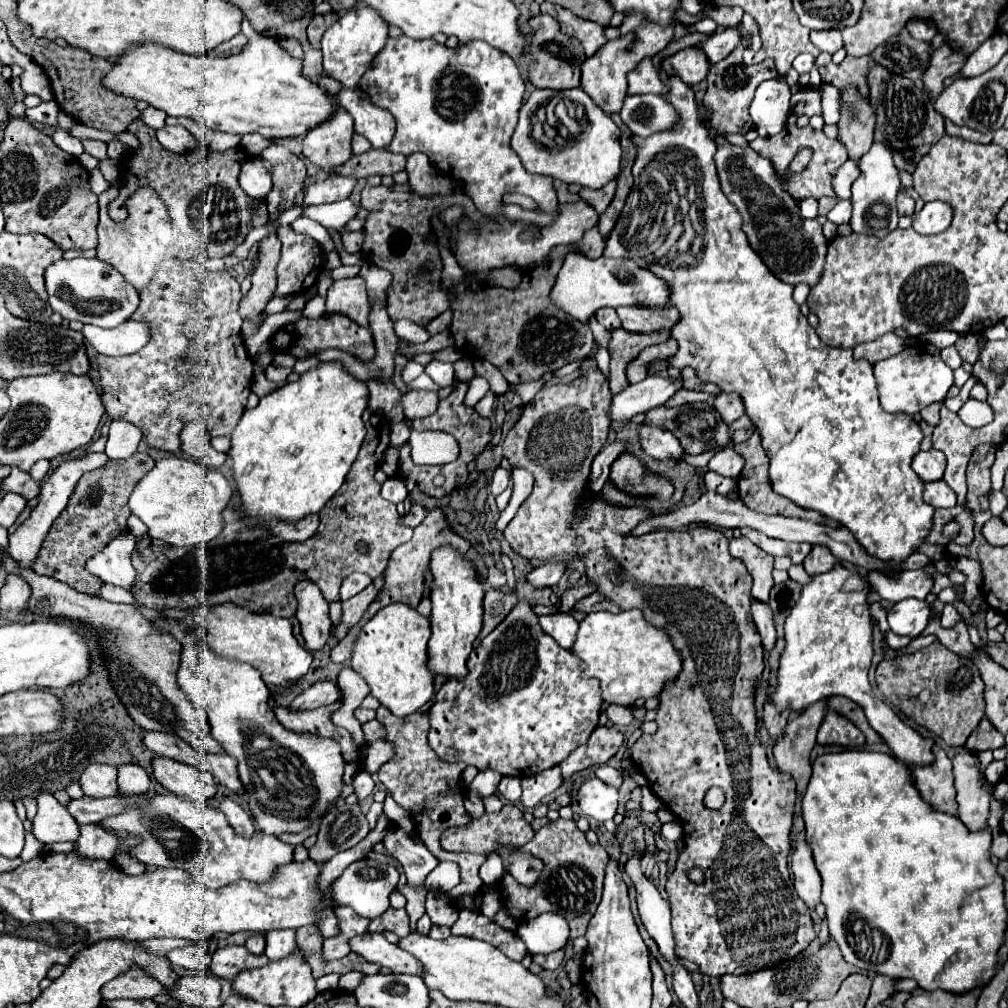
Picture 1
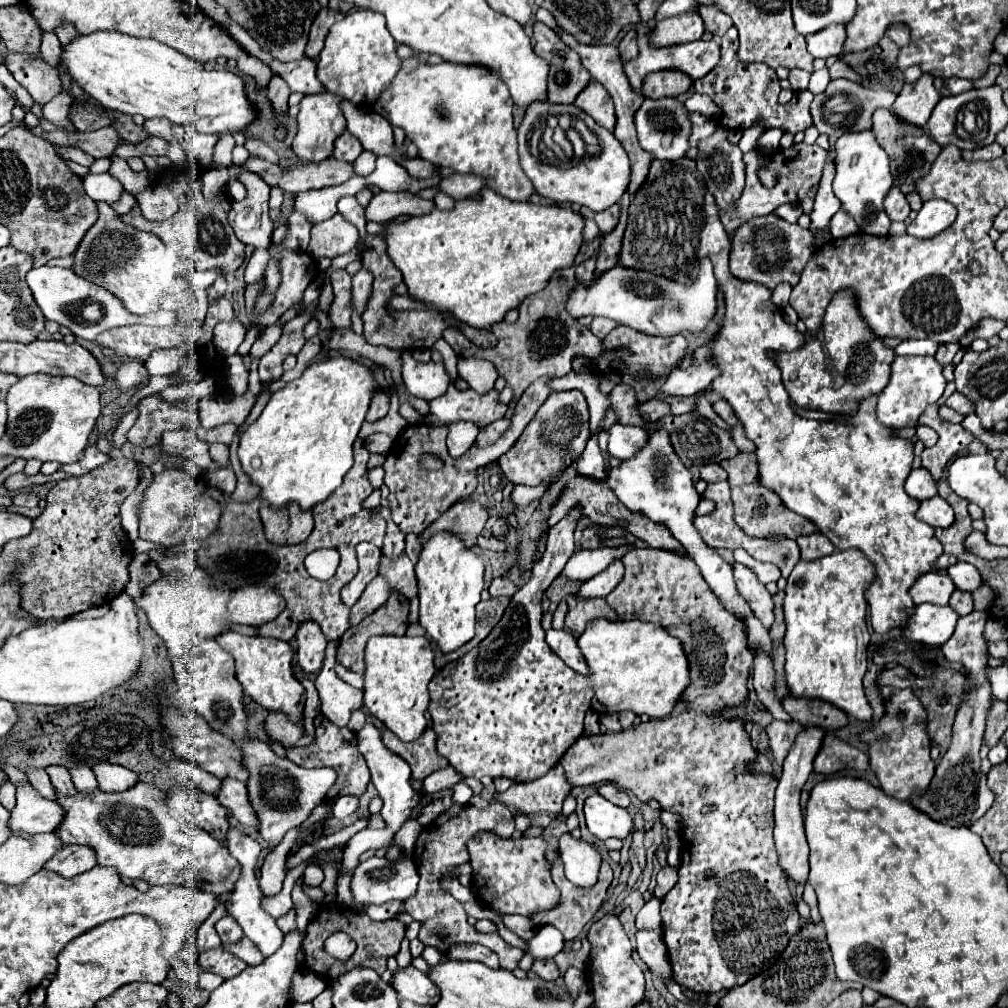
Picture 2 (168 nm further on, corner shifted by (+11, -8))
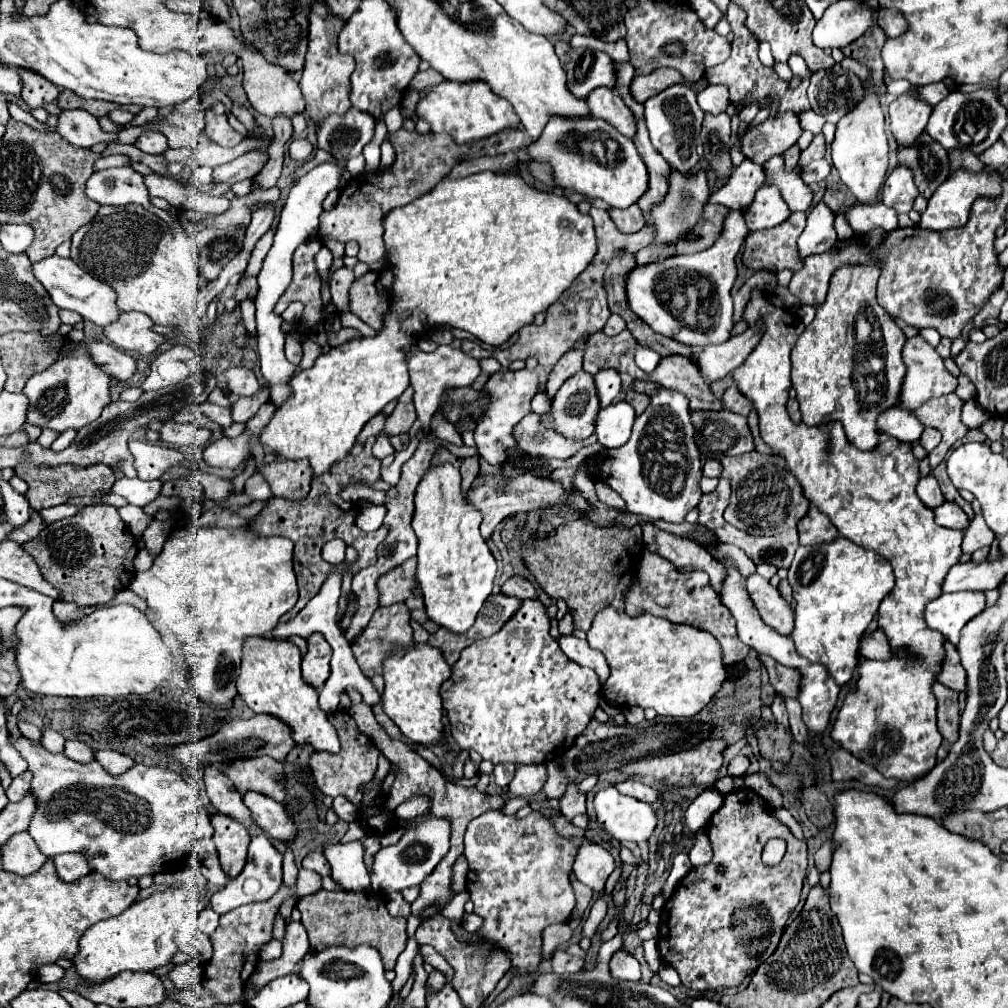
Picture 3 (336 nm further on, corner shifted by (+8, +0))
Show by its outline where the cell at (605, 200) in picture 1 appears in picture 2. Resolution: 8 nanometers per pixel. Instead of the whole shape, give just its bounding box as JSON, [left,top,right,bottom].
[582,205,620,233]

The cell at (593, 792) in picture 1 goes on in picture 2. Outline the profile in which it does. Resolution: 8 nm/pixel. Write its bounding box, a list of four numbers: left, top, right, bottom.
[584,793,634,841]

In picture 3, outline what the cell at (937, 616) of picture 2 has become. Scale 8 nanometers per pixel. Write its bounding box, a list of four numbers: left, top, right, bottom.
[925,591,985,645]

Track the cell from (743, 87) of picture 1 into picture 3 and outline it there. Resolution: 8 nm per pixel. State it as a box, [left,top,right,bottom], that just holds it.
[705,3,809,115]

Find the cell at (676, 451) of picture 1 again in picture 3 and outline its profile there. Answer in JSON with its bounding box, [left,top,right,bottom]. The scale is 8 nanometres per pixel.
[595,401,635,447]

